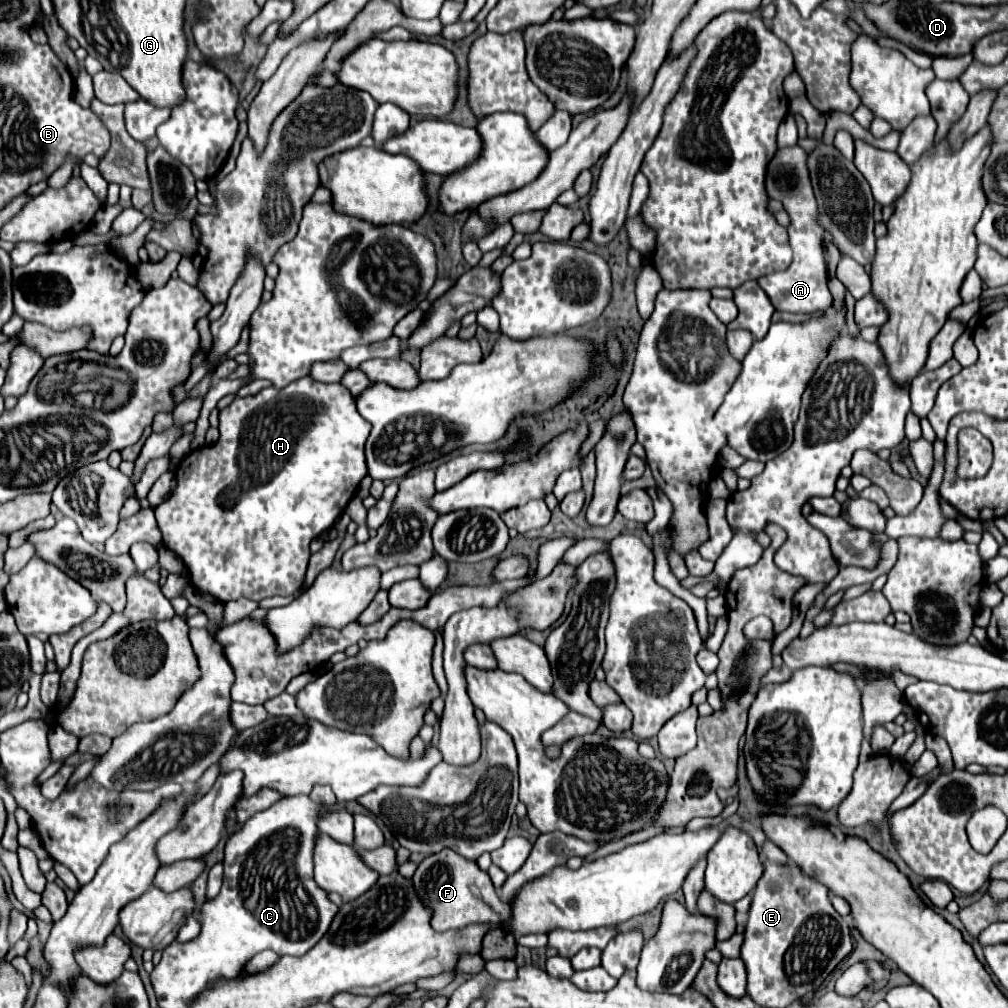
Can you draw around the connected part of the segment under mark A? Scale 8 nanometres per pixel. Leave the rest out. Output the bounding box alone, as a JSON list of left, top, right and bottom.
[759,145,833,313]

